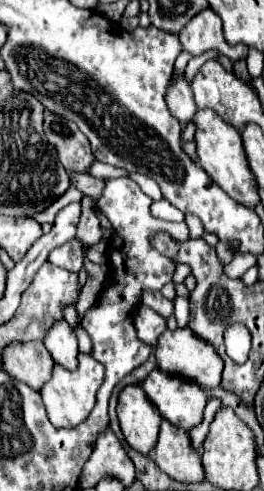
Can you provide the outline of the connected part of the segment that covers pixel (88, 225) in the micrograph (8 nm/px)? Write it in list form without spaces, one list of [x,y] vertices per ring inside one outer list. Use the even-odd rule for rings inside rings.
[[[82,197],[80,201],[82,205],[82,215],[80,215],[80,223],[78,223],[78,241],[82,245],[94,245],[102,239],[102,227],[98,221],[98,215],[94,213],[94,205],[96,201],[90,197]]]

